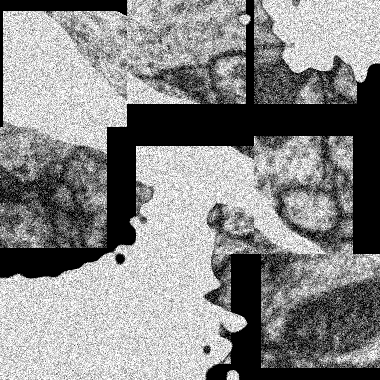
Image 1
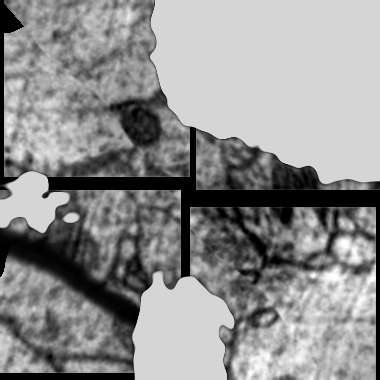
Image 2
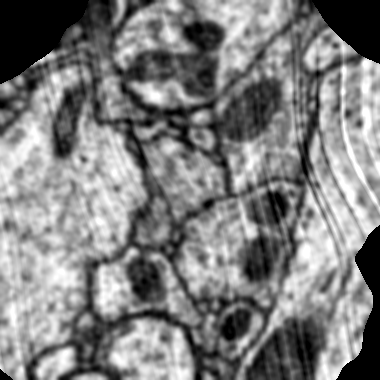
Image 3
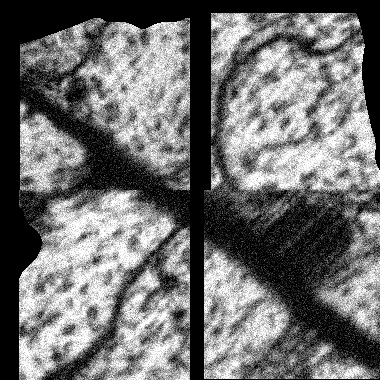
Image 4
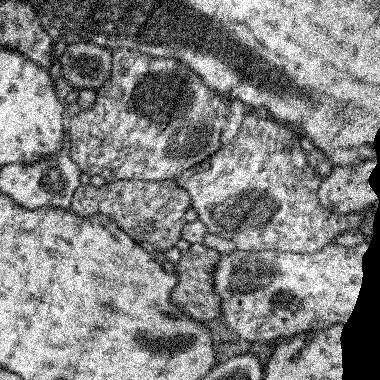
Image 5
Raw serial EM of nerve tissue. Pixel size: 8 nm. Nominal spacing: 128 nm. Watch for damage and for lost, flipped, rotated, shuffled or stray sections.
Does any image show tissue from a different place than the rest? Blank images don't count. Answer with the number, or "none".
4

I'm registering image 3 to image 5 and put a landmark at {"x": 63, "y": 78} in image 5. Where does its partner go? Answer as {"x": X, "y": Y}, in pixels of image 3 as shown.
{"x": 209, "y": 345}

